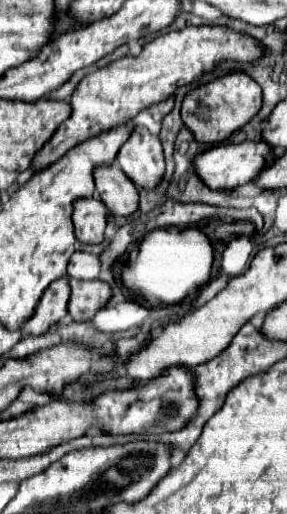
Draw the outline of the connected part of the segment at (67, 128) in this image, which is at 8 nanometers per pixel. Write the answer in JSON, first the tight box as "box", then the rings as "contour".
{"box":[31,27,263,171],"contour":[[[187,27],[181,31],[171,31],[167,35],[159,35],[153,41],[145,43],[139,55],[125,55],[111,65],[85,75],[69,103],[71,117],[59,125],[51,143],[47,143],[33,159],[31,171],[43,171],[75,145],[83,143],[87,137],[95,137],[107,129],[119,127],[131,121],[139,111],[149,109],[155,103],[165,101],[175,93],[179,85],[189,85],[203,73],[213,71],[213,65],[221,59],[233,61],[253,61],[263,55],[263,47],[253,37],[243,37],[227,27]]]}

